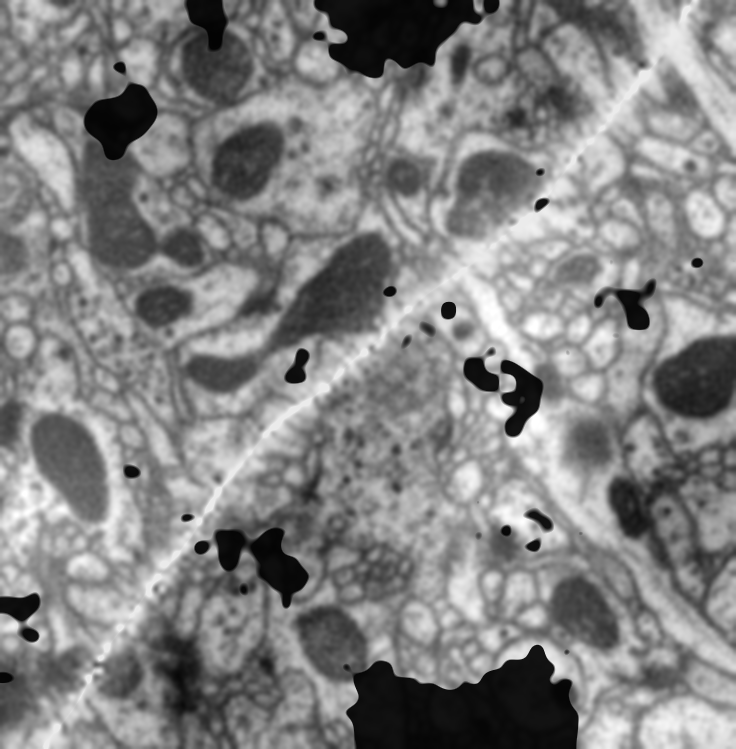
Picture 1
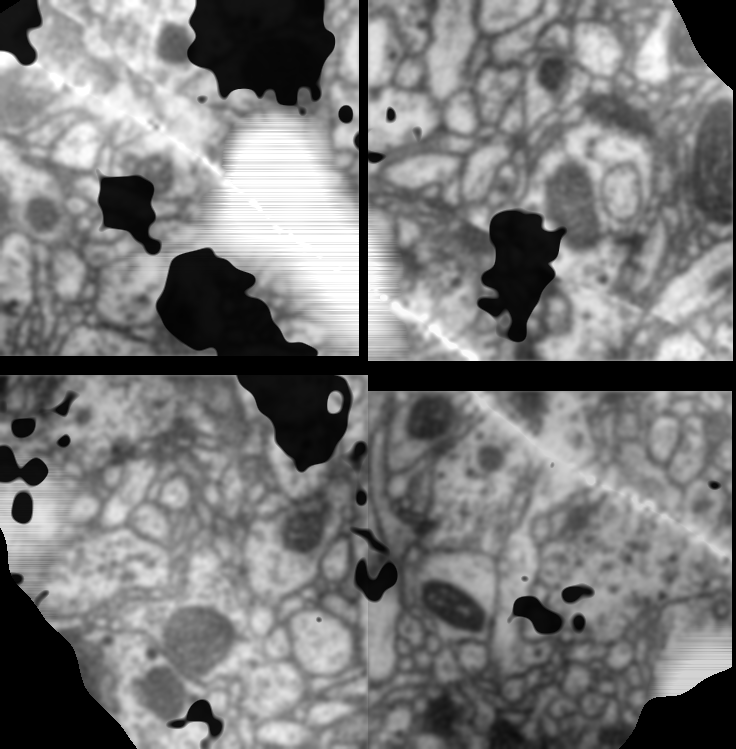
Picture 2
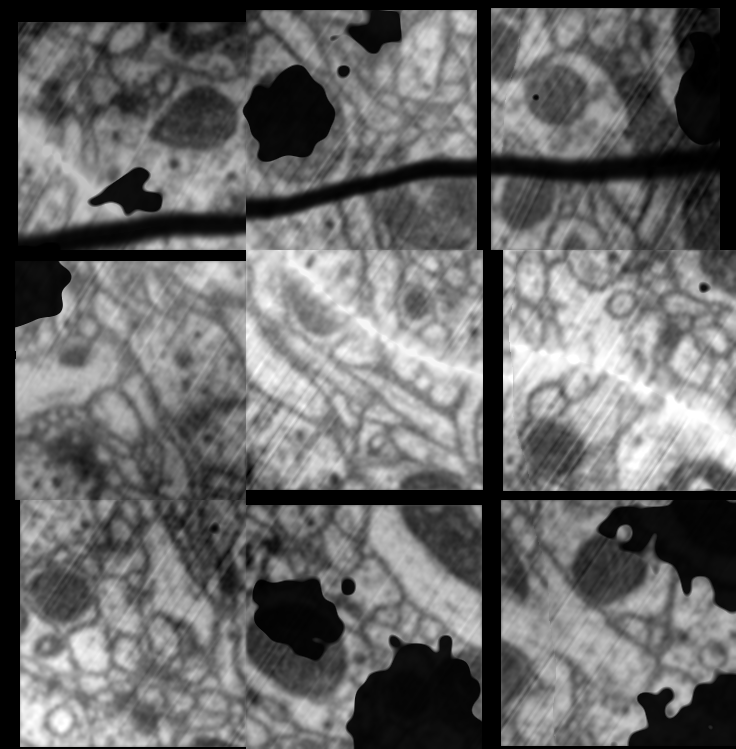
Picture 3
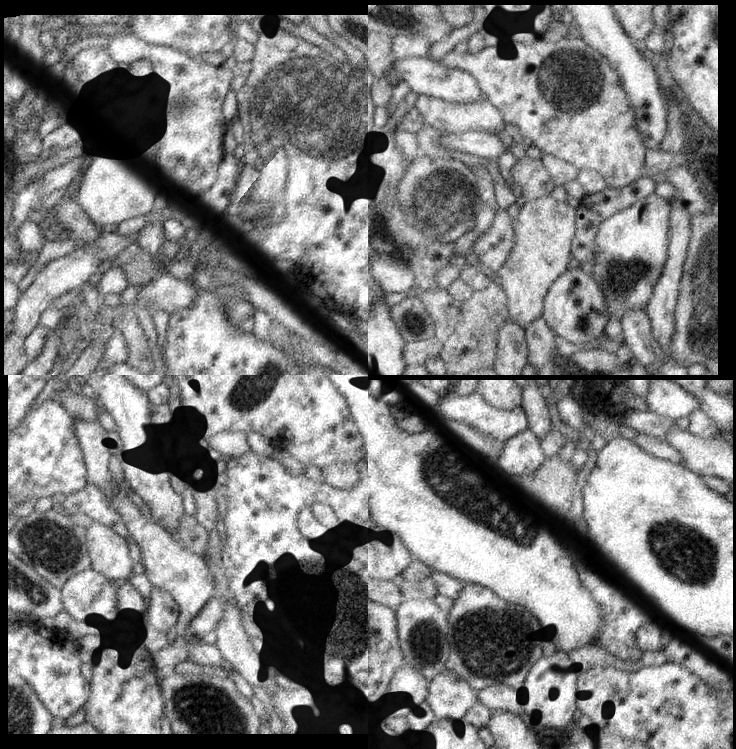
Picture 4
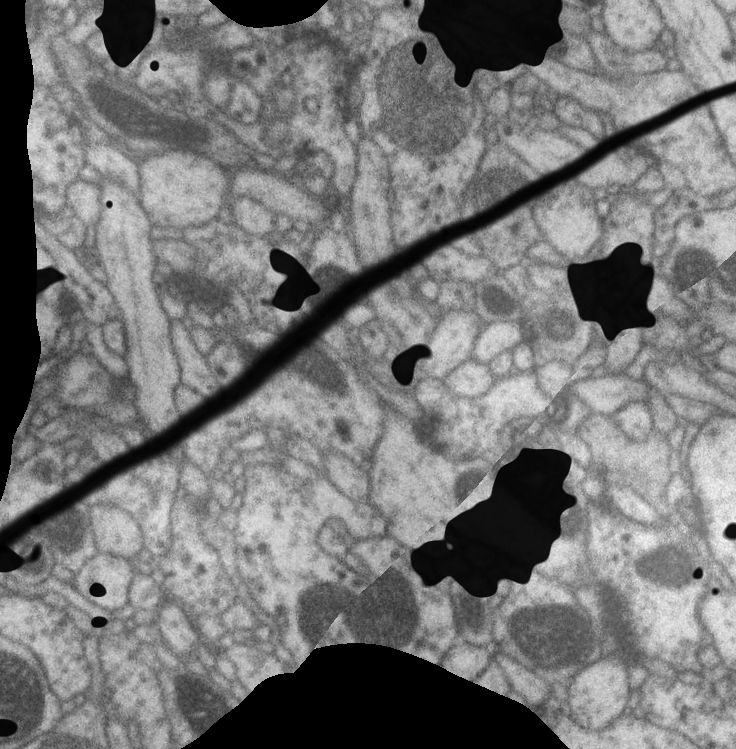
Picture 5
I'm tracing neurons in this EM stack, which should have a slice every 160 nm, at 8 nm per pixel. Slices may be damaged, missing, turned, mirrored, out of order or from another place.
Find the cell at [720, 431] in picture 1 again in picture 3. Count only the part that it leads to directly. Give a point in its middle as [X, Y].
[624, 351]

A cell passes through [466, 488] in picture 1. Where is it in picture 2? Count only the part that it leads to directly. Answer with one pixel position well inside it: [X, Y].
[414, 171]

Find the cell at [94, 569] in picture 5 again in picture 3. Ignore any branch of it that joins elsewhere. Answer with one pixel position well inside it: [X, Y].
[92, 652]

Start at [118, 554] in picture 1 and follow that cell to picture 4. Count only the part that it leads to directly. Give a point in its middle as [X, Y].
[42, 458]

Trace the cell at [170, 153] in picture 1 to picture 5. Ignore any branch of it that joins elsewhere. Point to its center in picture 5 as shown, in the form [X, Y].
[183, 190]

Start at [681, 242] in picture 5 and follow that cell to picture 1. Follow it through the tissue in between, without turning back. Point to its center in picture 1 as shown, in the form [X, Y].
[706, 219]

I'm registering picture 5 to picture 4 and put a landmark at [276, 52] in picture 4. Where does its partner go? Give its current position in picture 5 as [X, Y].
[393, 29]

